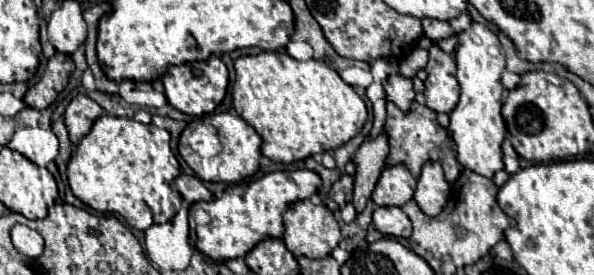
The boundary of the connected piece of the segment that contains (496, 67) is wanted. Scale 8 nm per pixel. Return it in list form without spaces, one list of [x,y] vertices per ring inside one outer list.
[[[474,22],[470,30],[460,32],[458,38],[460,42],[456,46],[456,64],[460,82],[460,102],[450,112],[448,134],[456,142],[456,158],[464,168],[492,178],[498,170],[504,170],[502,142],[506,138],[506,124],[500,114],[504,92],[500,84],[500,74],[504,72],[506,56],[498,36],[478,22]]]

